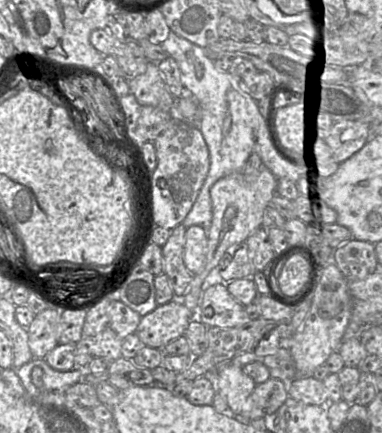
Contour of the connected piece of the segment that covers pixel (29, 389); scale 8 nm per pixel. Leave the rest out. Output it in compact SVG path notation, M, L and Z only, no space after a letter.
M32 358L16 370L26 392L27 397L43 396L62 387L68 387L84 380L79 368L70 371L59 371L52 368L44 358Z

